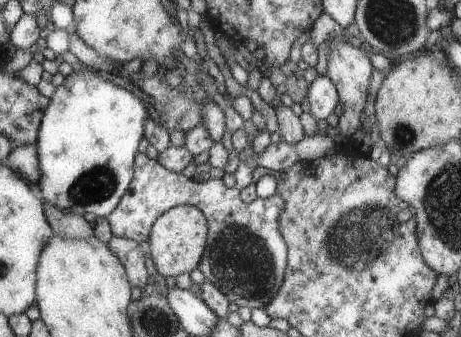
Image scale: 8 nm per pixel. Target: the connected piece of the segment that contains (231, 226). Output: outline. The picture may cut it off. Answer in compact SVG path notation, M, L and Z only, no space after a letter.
M146 153L136 154L133 165L132 184L116 210L106 217L113 236L144 242L149 237L153 222L162 213L180 205L198 207L206 217L208 234L206 250L197 269L229 302L250 309L266 308L280 290L287 269L288 247L279 229L283 197L276 192L270 197L258 197L246 203L236 186L228 188L222 179L212 177L207 182L197 182L183 173L166 170Z

